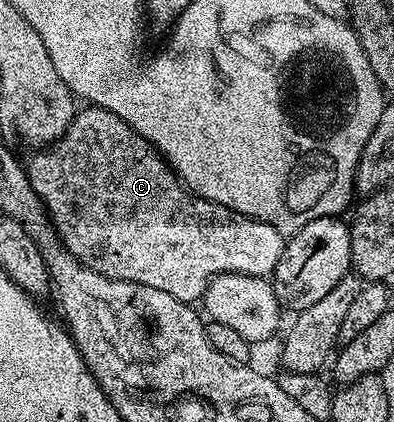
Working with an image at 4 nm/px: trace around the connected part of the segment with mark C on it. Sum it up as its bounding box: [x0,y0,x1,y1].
[24,107,287,303]

